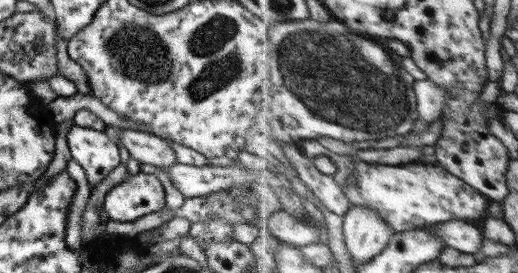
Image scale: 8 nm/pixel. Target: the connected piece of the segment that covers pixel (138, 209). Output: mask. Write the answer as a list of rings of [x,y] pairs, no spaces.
[[[156,173],[129,176],[110,189],[104,197],[110,223],[133,223],[153,216],[166,204],[166,193]]]

